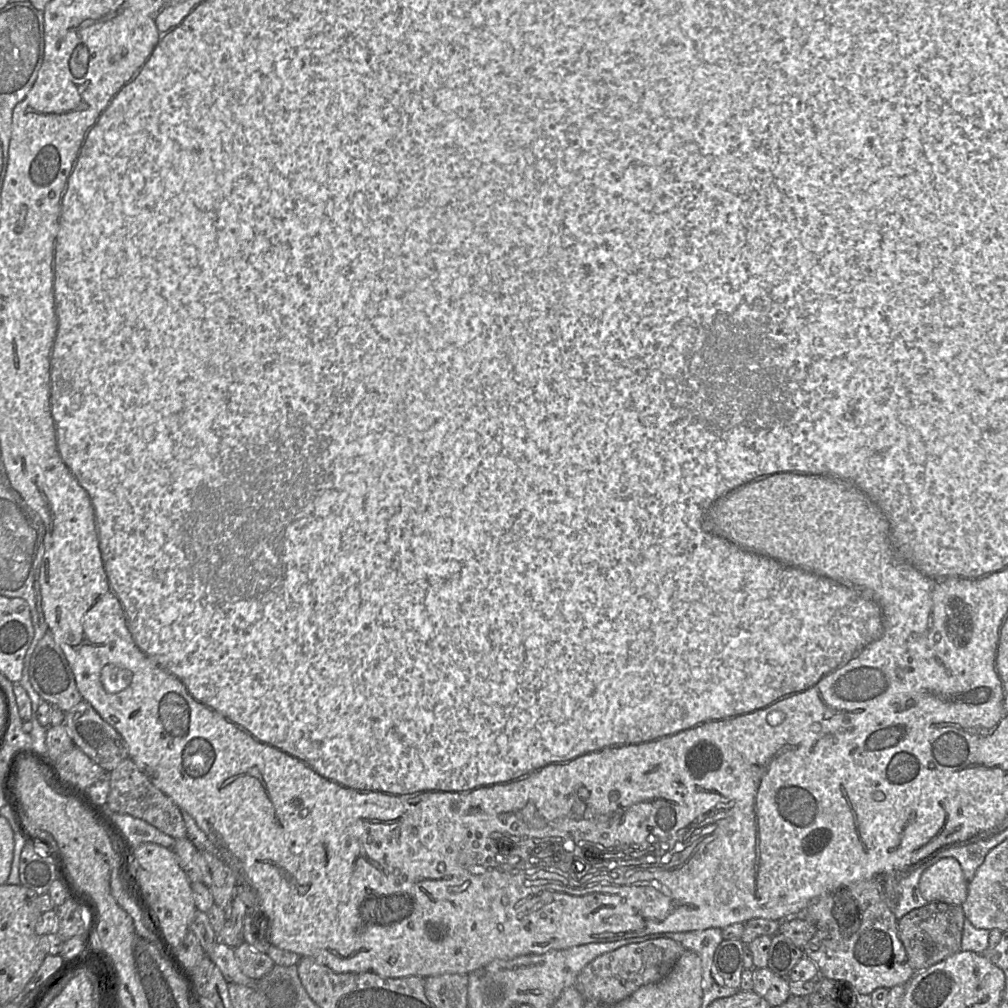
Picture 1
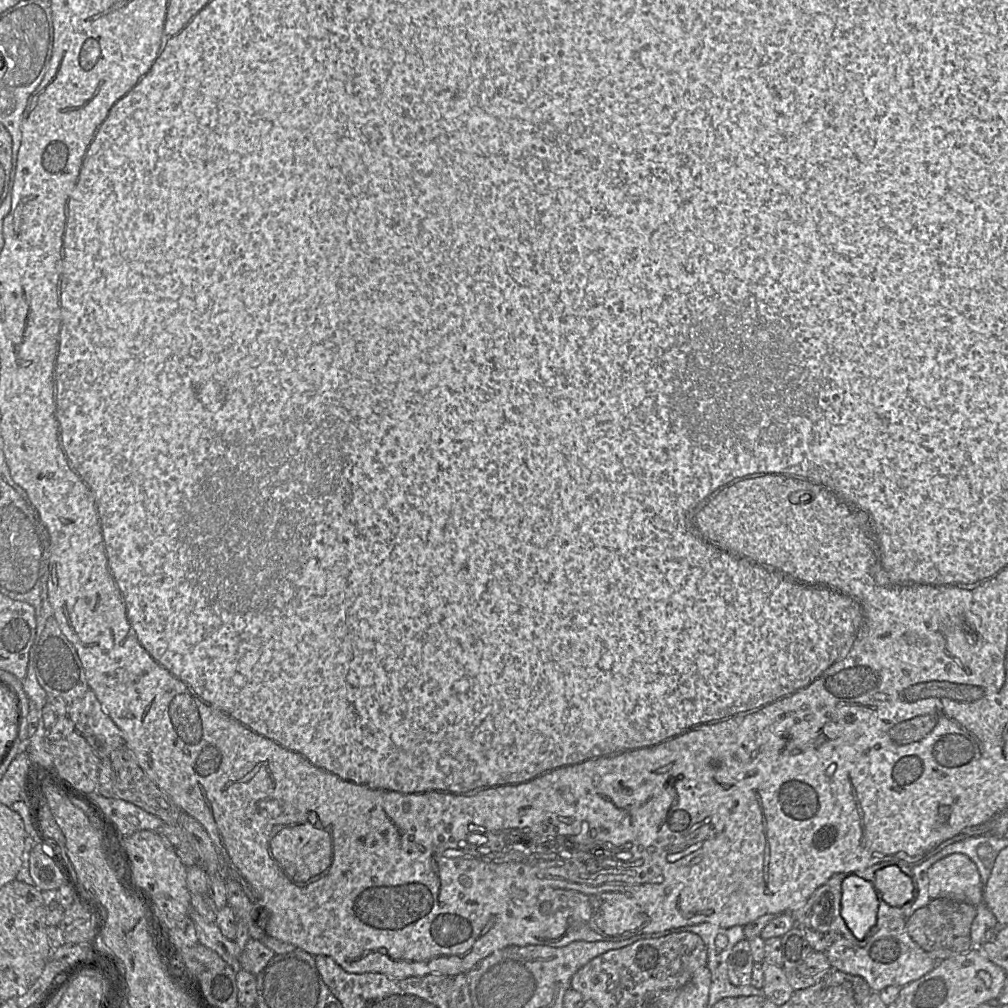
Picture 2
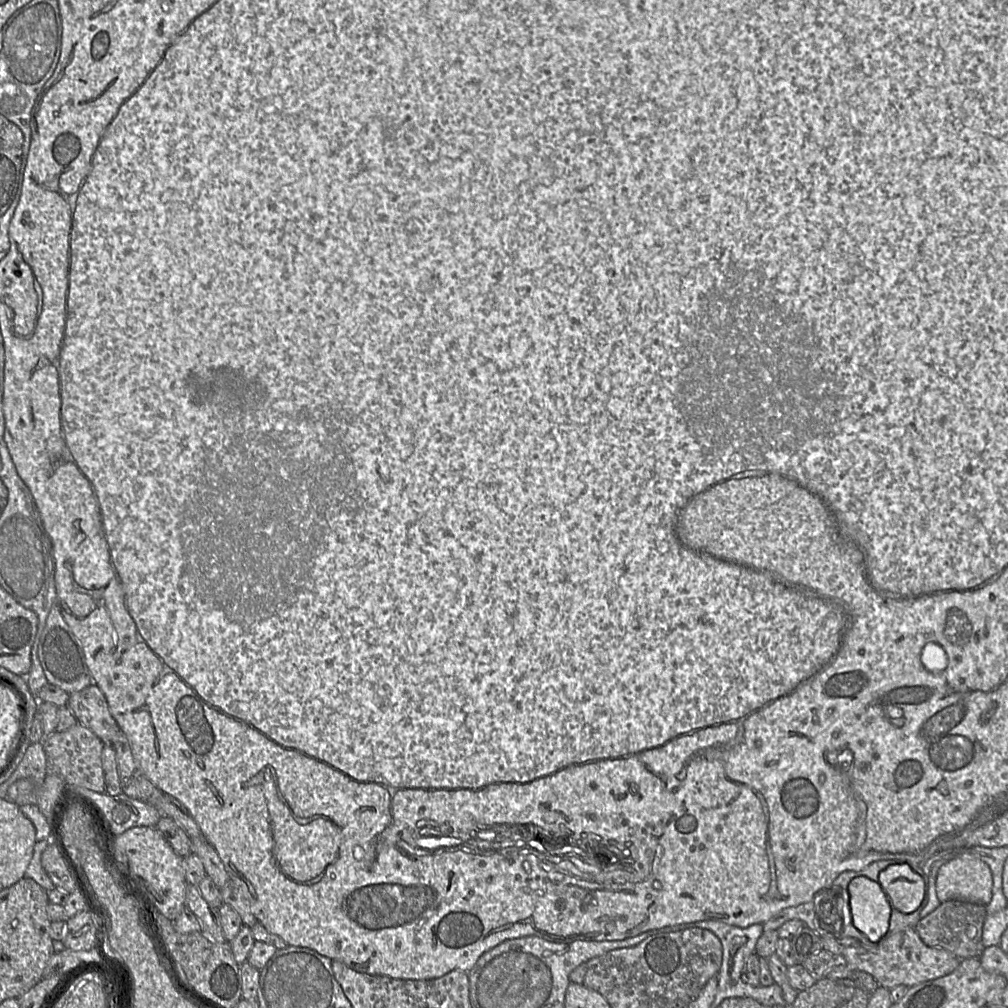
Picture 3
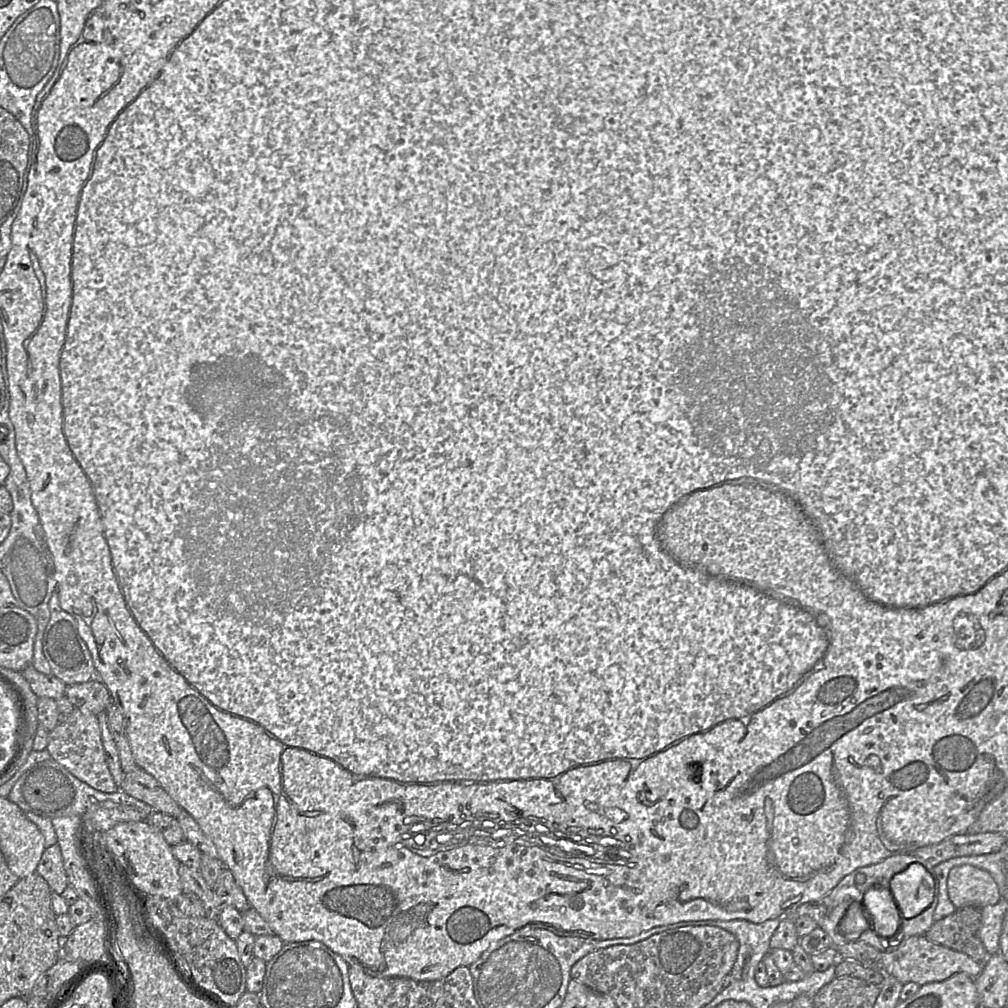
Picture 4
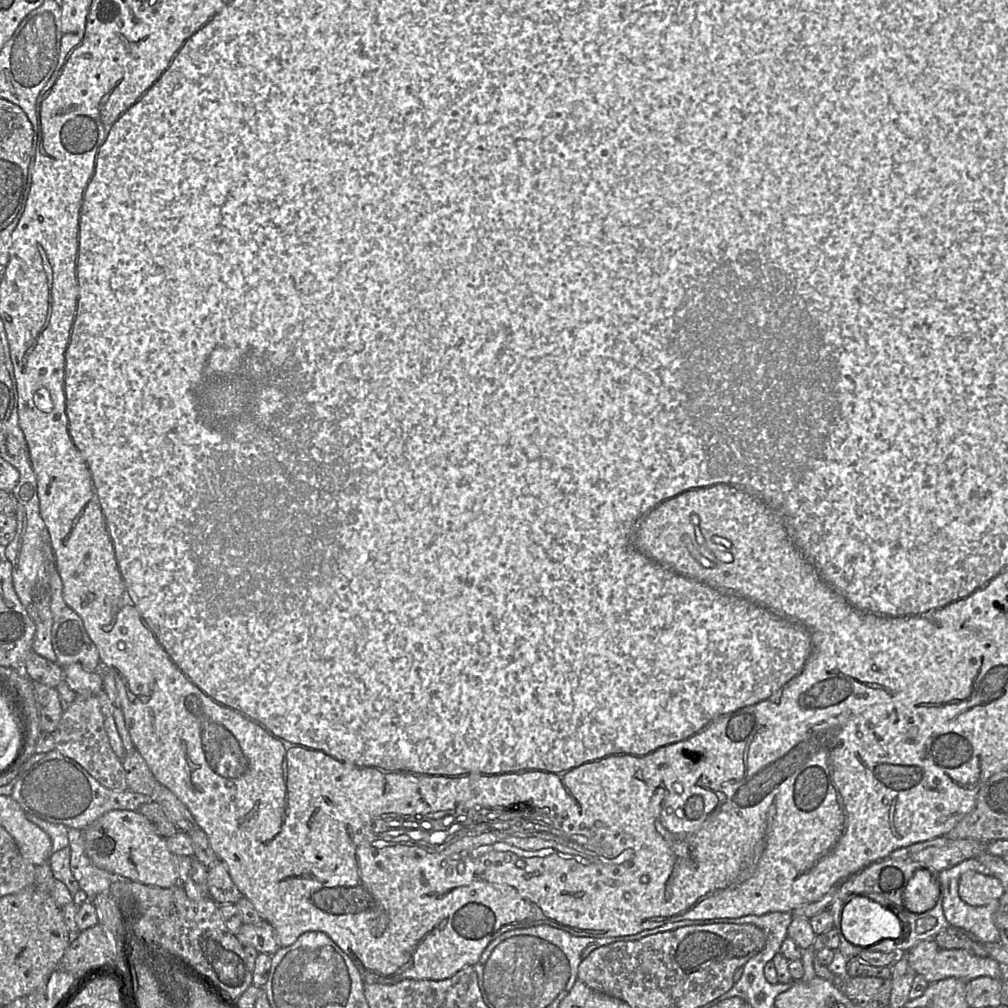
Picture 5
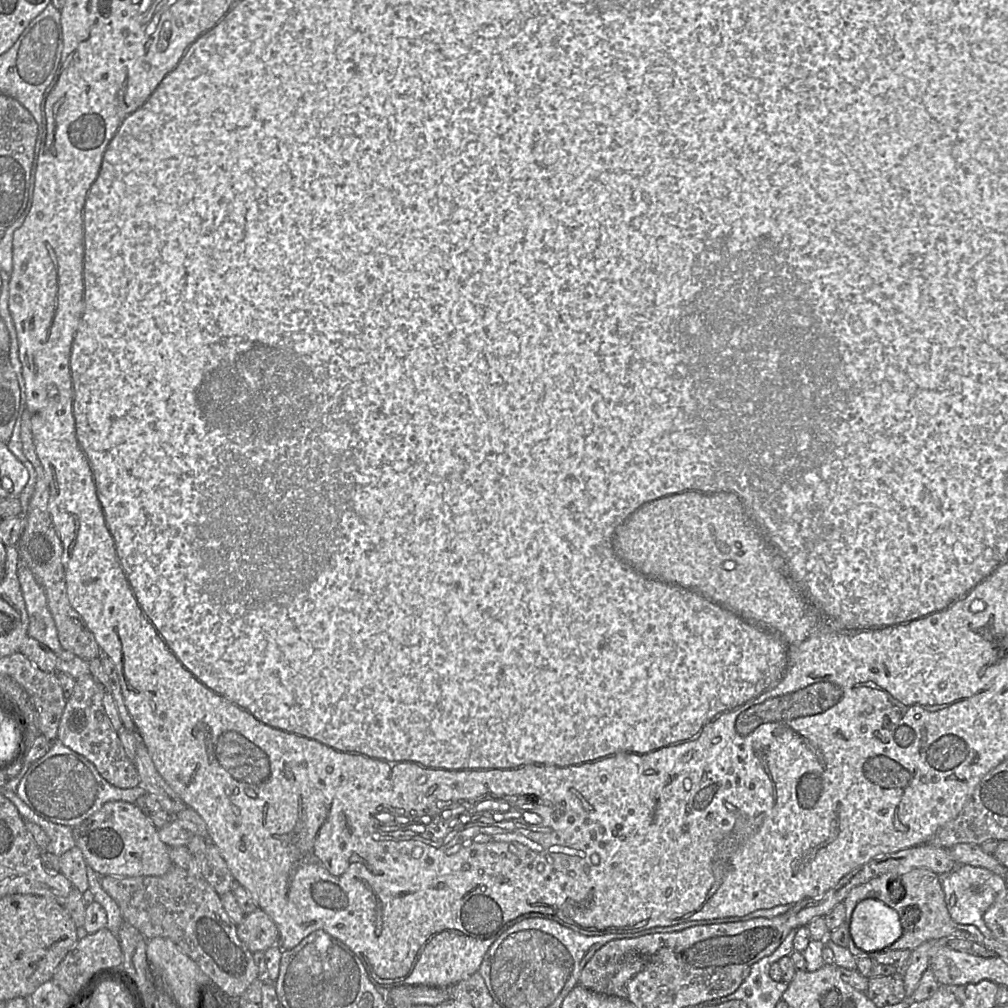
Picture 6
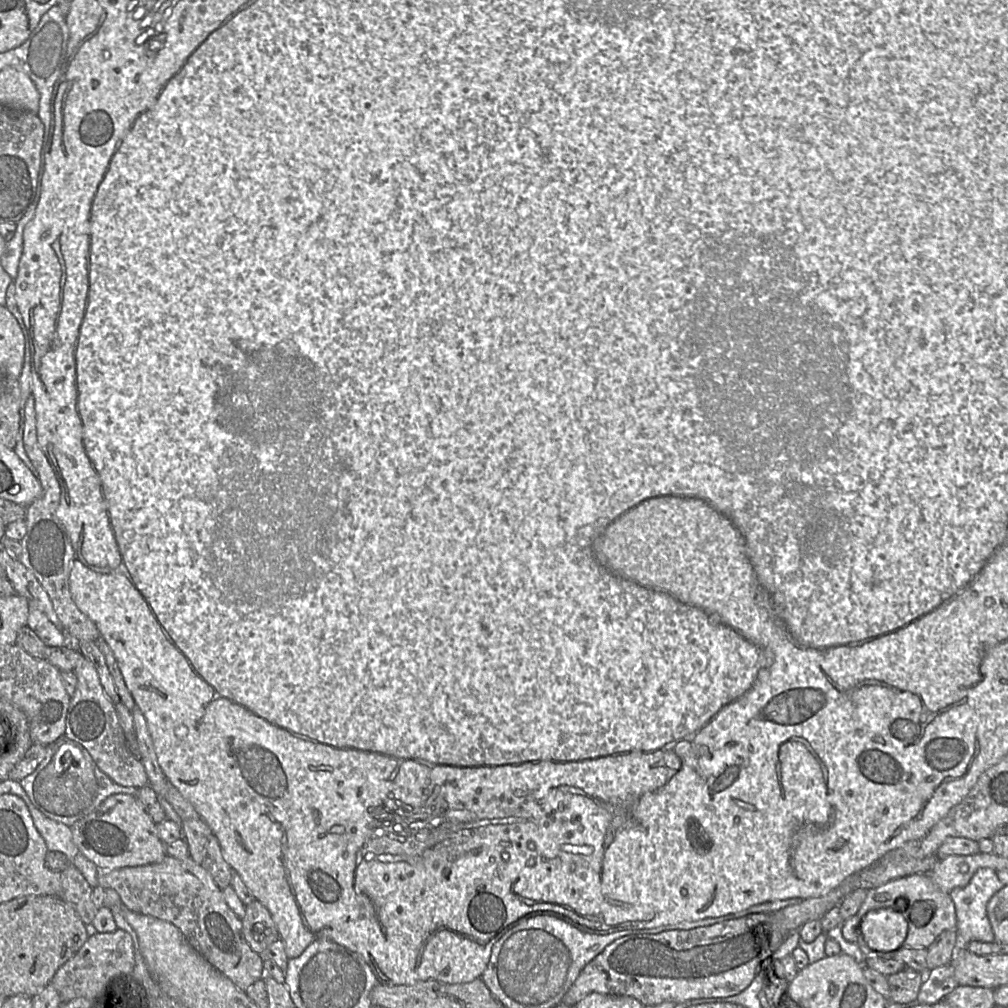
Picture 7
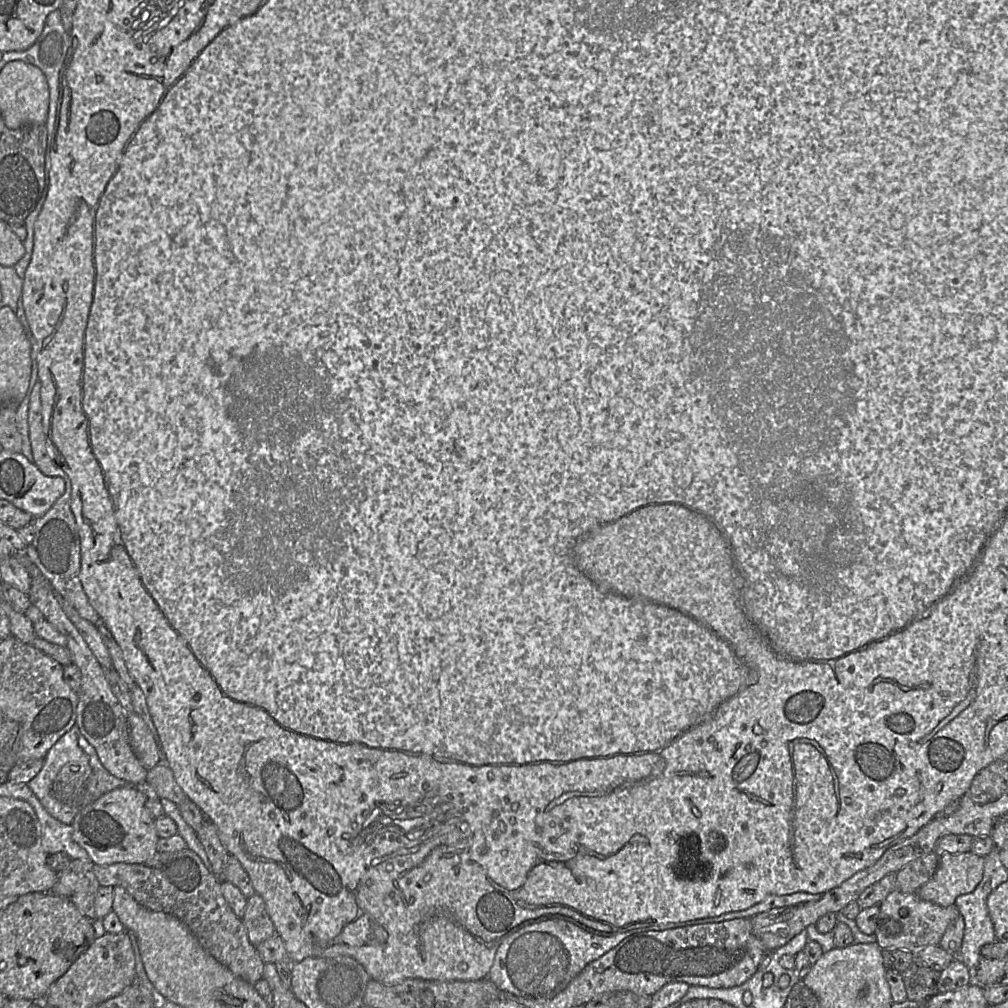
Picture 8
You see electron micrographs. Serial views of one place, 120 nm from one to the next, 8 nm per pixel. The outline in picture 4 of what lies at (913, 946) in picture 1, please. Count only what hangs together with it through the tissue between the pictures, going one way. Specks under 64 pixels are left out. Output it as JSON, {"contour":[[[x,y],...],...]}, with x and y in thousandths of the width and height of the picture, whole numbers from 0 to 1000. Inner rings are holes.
{"contour":[[[958,899],[928,914],[919,925],[923,934],[956,945],[969,954],[976,955],[981,948],[971,931],[973,901]]]}

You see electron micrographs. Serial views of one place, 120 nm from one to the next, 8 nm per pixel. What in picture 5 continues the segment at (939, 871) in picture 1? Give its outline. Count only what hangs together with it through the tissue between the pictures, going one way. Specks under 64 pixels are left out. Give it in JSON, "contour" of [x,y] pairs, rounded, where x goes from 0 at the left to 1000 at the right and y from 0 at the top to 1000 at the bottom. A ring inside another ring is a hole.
{"contour":[[[959,864],[951,872],[950,887],[962,899],[977,899],[996,886],[992,873],[985,868]]]}

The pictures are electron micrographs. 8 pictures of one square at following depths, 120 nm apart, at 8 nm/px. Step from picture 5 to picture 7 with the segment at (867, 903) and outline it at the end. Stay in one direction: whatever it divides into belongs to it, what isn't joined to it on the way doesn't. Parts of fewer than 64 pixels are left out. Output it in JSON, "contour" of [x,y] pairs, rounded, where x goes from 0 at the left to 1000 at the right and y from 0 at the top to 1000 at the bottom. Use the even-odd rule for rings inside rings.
{"contour":[[[884,901],[863,903],[854,912],[854,927],[861,939],[870,944],[889,944],[901,926],[897,908]]]}

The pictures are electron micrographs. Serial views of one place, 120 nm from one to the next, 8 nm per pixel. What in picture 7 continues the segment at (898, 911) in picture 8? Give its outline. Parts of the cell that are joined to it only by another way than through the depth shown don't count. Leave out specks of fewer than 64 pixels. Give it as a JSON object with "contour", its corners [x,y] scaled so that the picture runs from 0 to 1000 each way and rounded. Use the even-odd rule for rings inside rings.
{"contour":[[[905,867],[861,882],[849,908],[856,911],[863,903],[873,901],[884,901],[897,908],[901,918],[901,926],[895,937],[897,940],[920,941],[936,924],[945,923],[949,918],[946,895],[941,887],[927,877],[922,867]]]}

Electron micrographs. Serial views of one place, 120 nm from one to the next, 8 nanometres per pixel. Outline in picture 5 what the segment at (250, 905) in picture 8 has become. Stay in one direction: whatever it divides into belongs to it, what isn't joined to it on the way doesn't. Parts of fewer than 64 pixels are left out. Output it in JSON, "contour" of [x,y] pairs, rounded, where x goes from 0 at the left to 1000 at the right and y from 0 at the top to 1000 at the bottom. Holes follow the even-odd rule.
{"contour":[[[263,913],[255,917],[240,917],[234,930],[241,938],[248,938],[257,945],[271,947],[279,939],[273,922]]]}

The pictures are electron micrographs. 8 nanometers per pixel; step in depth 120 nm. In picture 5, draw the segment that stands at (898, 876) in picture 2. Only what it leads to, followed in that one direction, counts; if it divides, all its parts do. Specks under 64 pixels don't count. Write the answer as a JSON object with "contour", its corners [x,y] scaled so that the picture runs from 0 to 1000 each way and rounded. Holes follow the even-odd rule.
{"contour":[[[913,861],[901,874],[896,885],[897,900],[909,907],[924,902],[930,895],[933,887],[933,875],[922,862]]]}

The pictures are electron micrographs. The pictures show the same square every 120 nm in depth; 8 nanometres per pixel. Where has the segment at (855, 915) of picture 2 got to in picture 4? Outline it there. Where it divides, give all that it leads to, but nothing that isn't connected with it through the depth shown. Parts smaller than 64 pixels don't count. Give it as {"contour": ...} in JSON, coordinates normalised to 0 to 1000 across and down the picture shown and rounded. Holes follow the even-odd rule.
{"contour":[[[864,880],[855,897],[863,911],[864,922],[876,931],[886,930],[893,922],[894,907],[882,882]]]}

